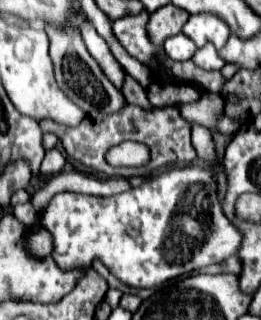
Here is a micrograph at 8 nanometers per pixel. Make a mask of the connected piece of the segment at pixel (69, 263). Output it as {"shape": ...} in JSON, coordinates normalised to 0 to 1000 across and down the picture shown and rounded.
{"shape":[[[774,519],[659,525],[613,550],[582,550],[582,563],[536,588],[506,588],[498,600],[467,600],[421,619],[284,600],[215,606],[176,656],[153,663],[153,700],[207,744],[199,806],[238,844],[284,844],[307,831],[337,838],[360,813],[383,813],[429,856],[444,856],[444,869],[506,900],[590,900],[736,844],[843,825],[874,800],[904,794],[927,756],[927,731],[874,694],[851,663],[812,538]]]}

